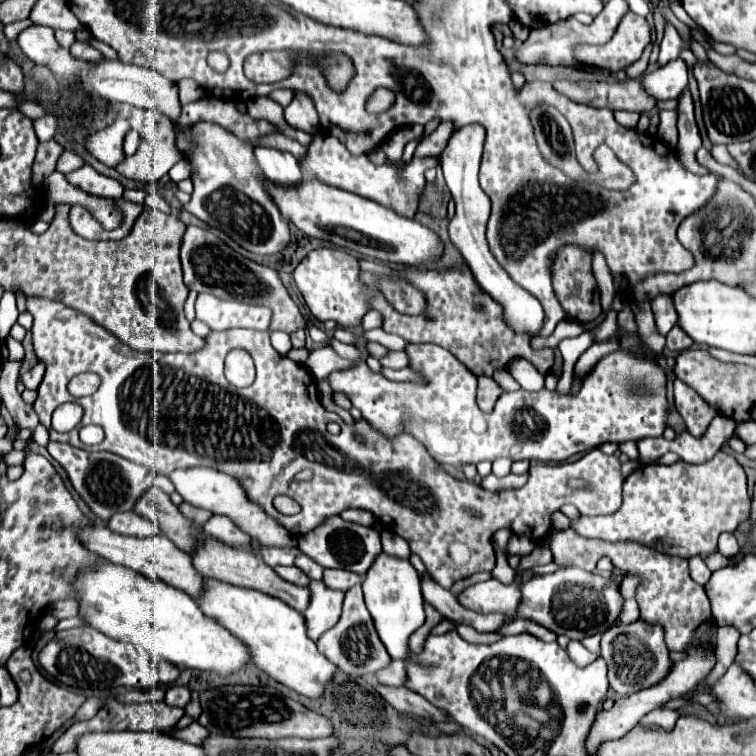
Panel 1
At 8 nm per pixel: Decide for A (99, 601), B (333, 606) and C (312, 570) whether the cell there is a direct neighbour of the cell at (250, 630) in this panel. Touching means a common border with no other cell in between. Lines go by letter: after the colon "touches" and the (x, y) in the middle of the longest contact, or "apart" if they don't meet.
A: touches (227, 629)
B: touches (306, 629)
C: apart

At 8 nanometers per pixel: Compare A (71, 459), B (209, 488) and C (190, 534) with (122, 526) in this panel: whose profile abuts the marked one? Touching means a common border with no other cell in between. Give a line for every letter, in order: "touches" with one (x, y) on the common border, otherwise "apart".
A: touches (120, 512)
B: apart
C: touches (149, 519)

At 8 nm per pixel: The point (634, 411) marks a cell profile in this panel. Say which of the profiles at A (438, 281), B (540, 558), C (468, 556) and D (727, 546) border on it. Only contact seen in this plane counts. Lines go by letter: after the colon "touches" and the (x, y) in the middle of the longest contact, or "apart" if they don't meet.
A: touches (450, 352)
B: apart
C: touches (404, 433)
D: apart

